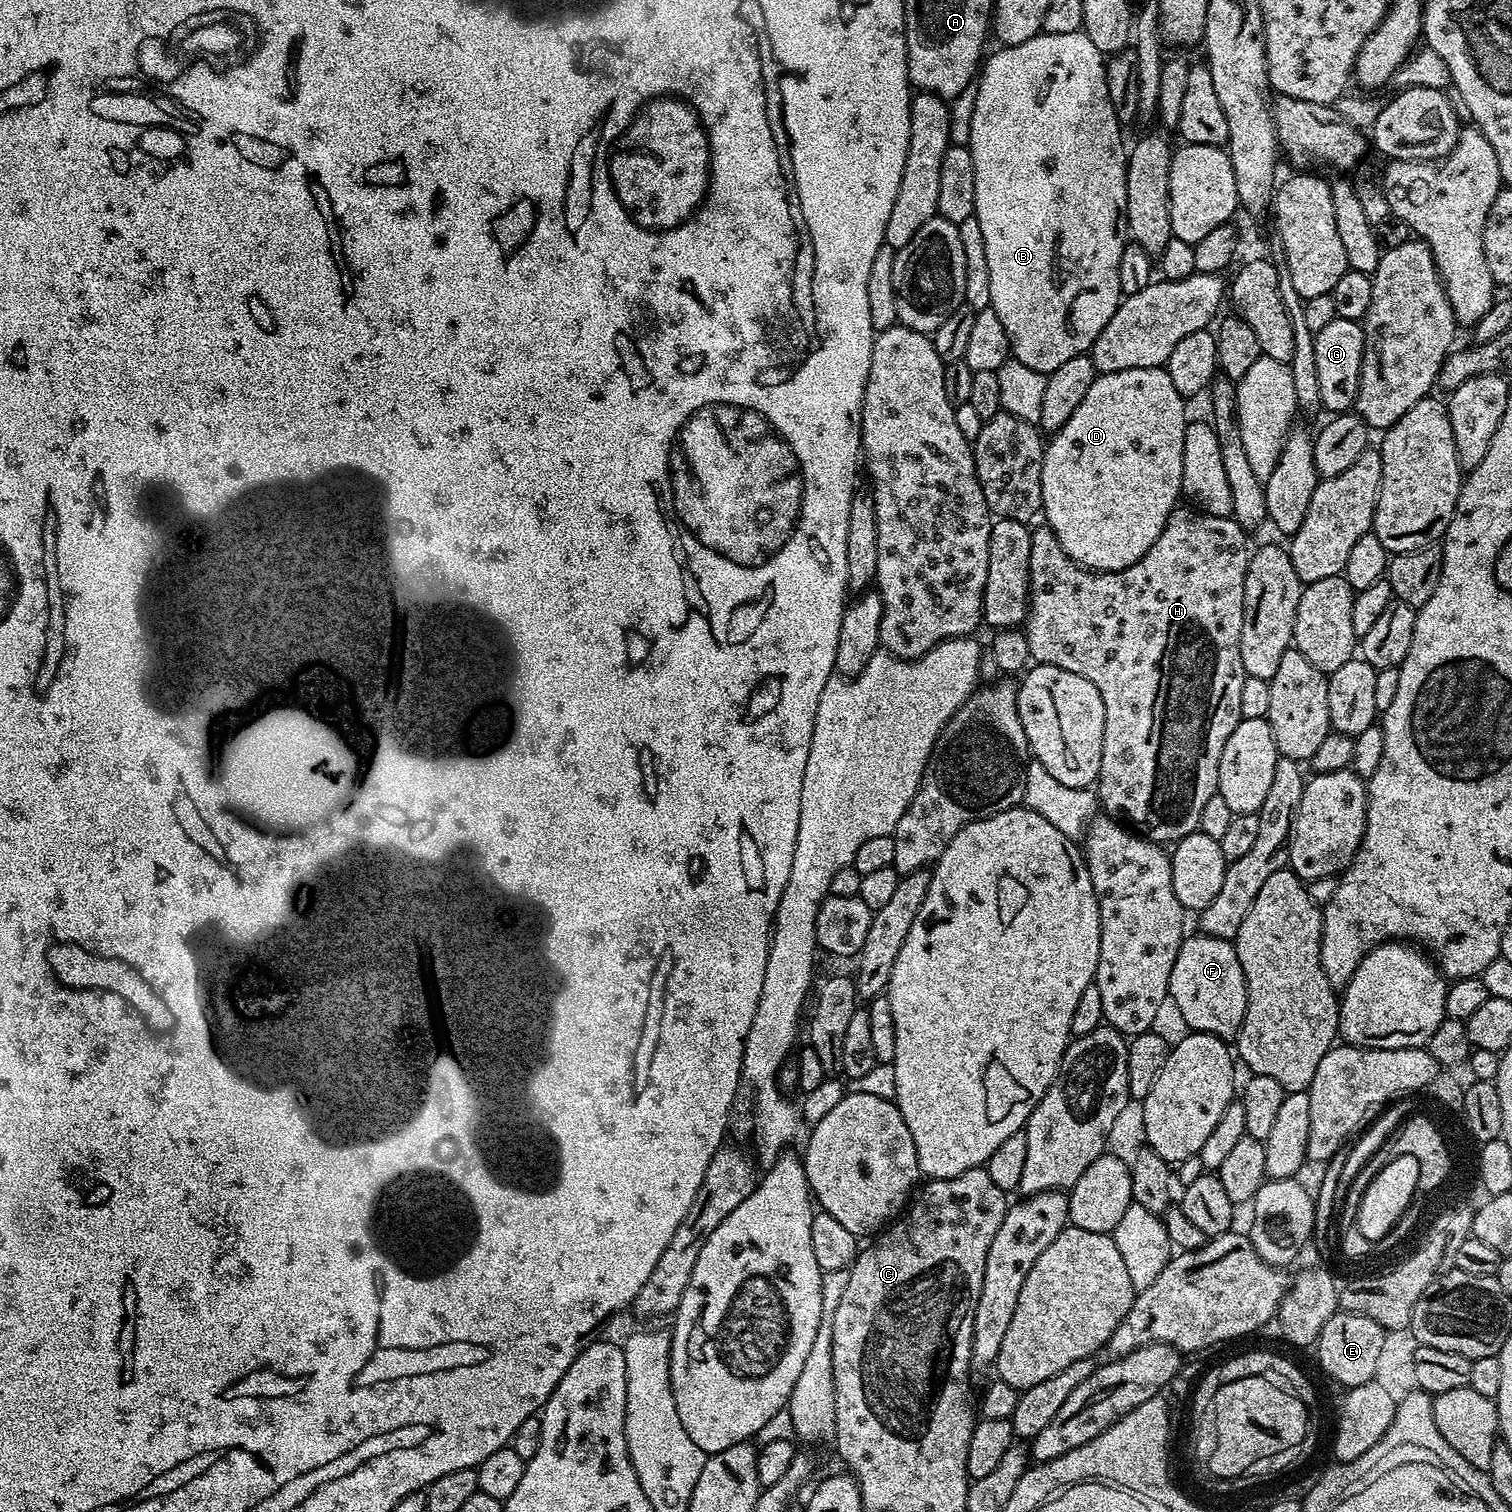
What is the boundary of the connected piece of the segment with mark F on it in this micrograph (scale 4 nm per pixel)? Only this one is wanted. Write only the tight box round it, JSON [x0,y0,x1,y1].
[1168,934,1246,1038]

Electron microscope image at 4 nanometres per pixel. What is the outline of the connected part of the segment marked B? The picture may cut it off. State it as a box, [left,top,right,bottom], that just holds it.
[966,31,1129,374]

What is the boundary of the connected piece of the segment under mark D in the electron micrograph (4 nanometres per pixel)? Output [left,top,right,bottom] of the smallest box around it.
[1042,367,1189,572]

